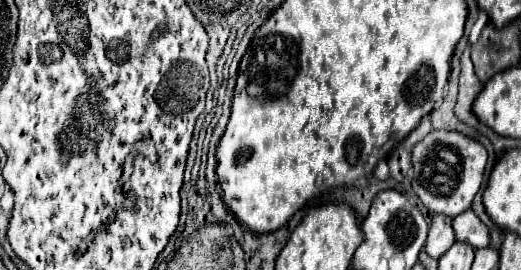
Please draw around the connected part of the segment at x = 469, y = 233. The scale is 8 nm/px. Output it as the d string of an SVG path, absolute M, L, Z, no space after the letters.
M472 210L462 212L460 216L454 218L454 234L456 240L466 242L472 248L484 248L490 244L488 228L480 222L480 218Z

